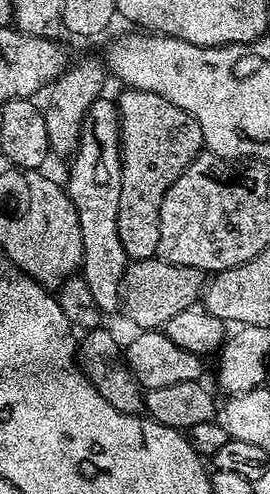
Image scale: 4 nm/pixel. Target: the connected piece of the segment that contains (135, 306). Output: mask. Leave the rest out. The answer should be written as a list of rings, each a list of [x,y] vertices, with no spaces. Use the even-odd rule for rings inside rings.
[[[161,258],[127,263],[122,279],[122,303],[126,316],[138,330],[165,329],[168,318],[195,307],[201,301],[207,277],[192,266],[176,266]]]

